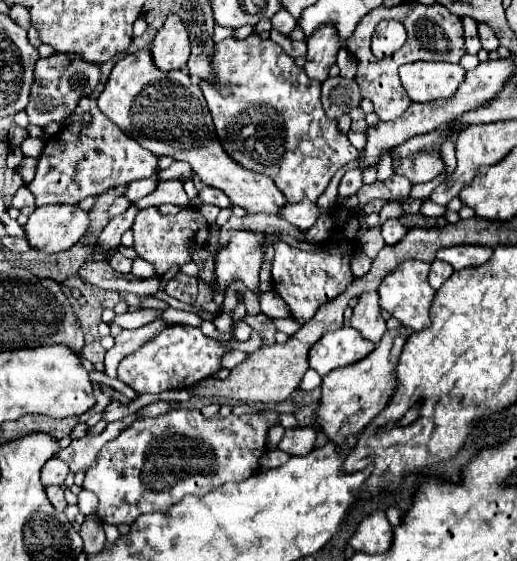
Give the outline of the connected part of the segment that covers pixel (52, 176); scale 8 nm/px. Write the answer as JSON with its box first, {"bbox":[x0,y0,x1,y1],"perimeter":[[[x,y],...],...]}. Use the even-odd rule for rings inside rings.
{"bbox":[29,98,159,206],"perimeter":[[[81,98],[73,116],[67,120],[71,124],[45,144],[37,164],[37,174],[29,184],[37,206],[77,204],[87,196],[99,196],[109,188],[147,178],[159,170],[157,156],[141,148],[131,136],[121,132],[117,124],[107,120],[107,116],[103,116],[103,112],[97,108],[95,100]],[[83,112],[93,114],[93,120],[87,126],[81,120]]]}

